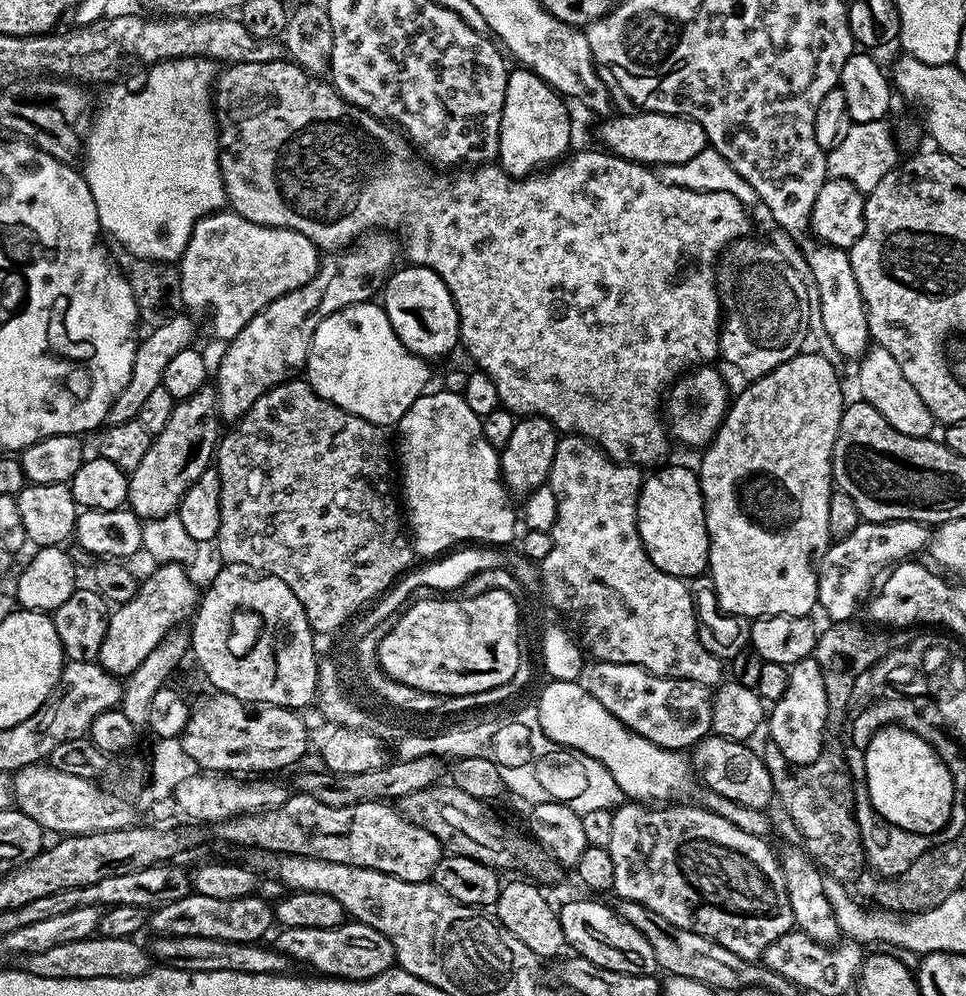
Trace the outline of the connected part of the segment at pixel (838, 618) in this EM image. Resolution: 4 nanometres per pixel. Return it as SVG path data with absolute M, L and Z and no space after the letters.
M891 520L885 524L862 522L854 534L846 534L846 538L829 543L819 564L817 594L817 603L826 610L828 620L833 623L851 621L855 617L857 603L874 577L878 575L878 578L897 562L907 561L912 548L923 549L929 539L930 532L925 525L915 524L912 520Z

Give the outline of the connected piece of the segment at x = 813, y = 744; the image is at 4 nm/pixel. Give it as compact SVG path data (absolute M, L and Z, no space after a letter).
M811 655L788 668L786 694L771 705L766 716L766 731L791 764L809 764L824 748L826 720L826 682L818 662Z

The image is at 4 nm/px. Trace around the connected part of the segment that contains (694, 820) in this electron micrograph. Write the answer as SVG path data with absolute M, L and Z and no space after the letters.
M624 802L613 811L613 826L611 827L610 842L607 846L610 858L614 862L612 892L619 899L638 902L646 910L658 914L661 918L666 918L666 922L674 922L674 926L678 926L682 930L694 930L694 934L702 934L706 938L726 946L726 950L734 950L734 954L738 954L738 958L759 961L763 957L766 946L770 946L770 942L782 938L782 934L793 931L794 928L790 898L786 894L786 882L780 869L777 853L775 851L772 853L767 839L754 834L746 834L745 831L734 826L734 823L726 821L708 809L699 808L691 802L680 803L684 802L668 802L663 806L653 806L648 802Z

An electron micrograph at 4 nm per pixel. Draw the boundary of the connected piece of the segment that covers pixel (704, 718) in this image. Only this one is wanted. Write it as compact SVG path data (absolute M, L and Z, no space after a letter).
M593 659L584 668L578 682L591 696L598 698L598 702L602 702L602 706L606 706L606 710L610 710L610 714L618 718L618 722L625 724L634 734L663 748L688 750L712 732L713 693L698 682L671 680L669 676L655 676L645 668L633 664L619 664L597 659Z

